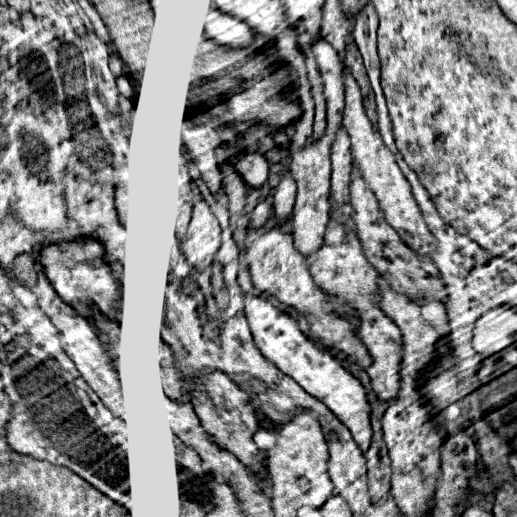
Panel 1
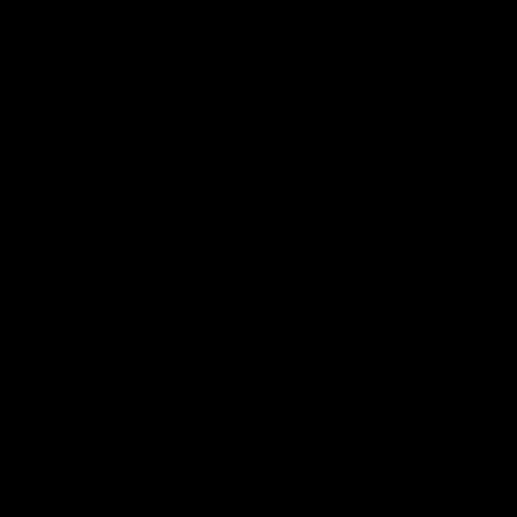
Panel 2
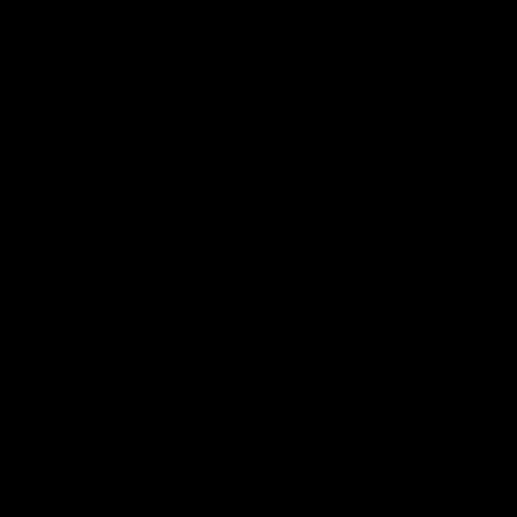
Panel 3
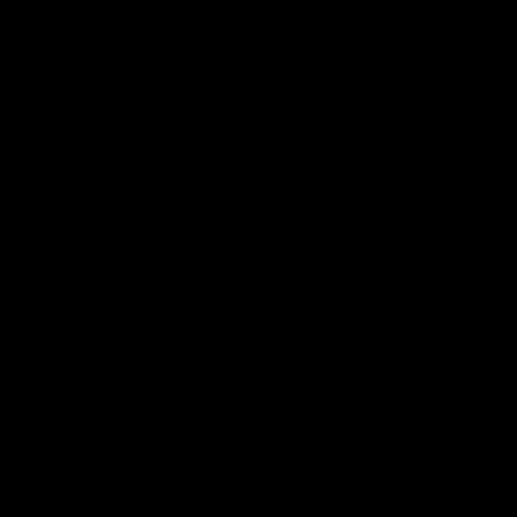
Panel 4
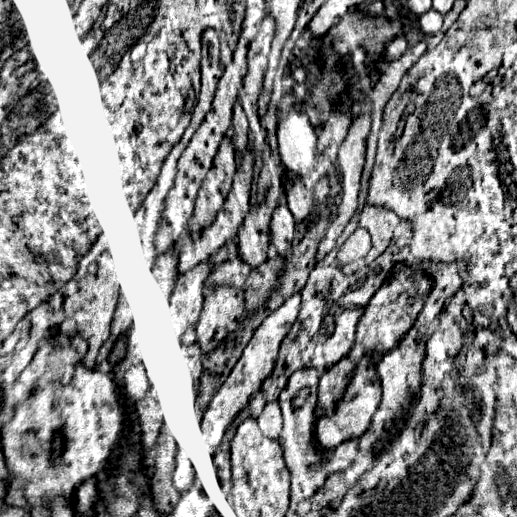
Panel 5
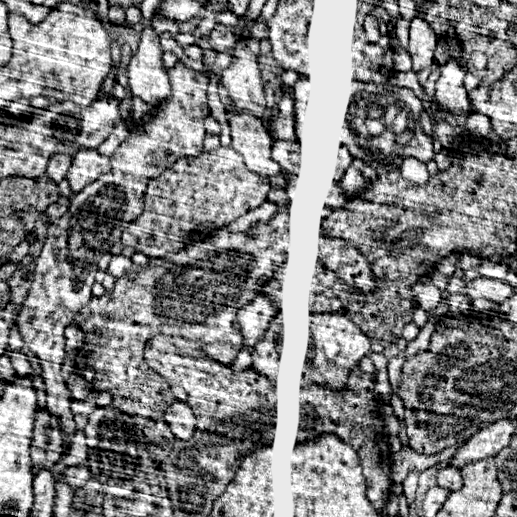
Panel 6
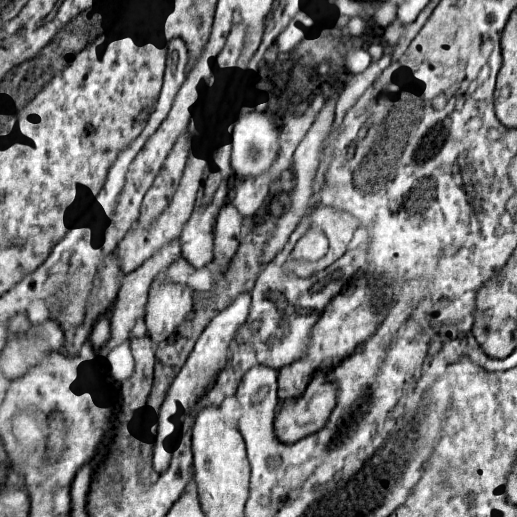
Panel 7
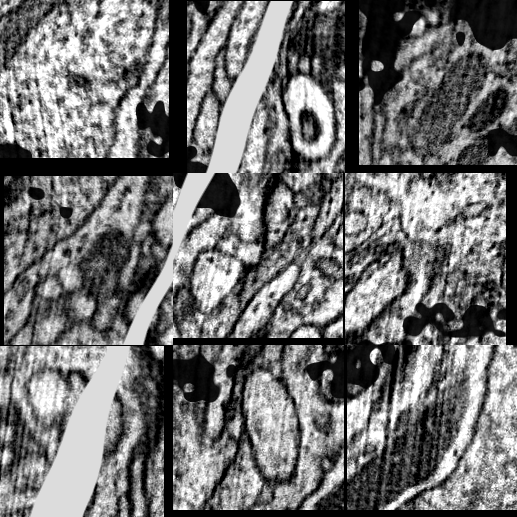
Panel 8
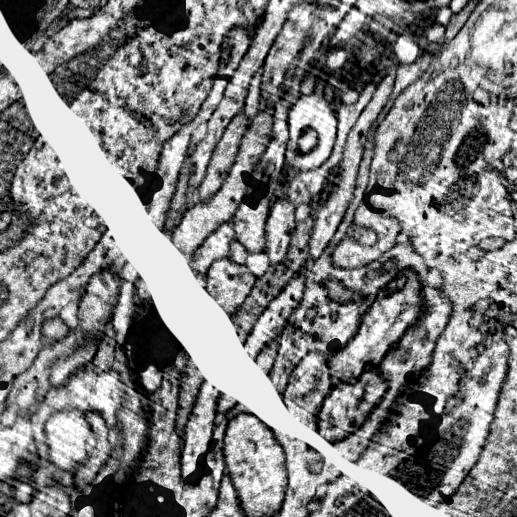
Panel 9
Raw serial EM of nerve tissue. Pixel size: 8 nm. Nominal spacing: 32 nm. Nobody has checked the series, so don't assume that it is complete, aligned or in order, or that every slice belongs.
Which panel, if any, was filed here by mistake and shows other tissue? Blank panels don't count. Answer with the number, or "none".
6

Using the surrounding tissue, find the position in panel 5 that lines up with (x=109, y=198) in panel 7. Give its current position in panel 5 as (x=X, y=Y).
(x=163, y=192)

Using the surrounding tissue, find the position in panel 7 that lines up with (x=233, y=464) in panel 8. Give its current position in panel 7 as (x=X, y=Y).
(x=178, y=501)

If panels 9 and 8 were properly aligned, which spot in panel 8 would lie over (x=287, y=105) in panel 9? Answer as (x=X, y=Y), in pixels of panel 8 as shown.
(x=279, y=86)

